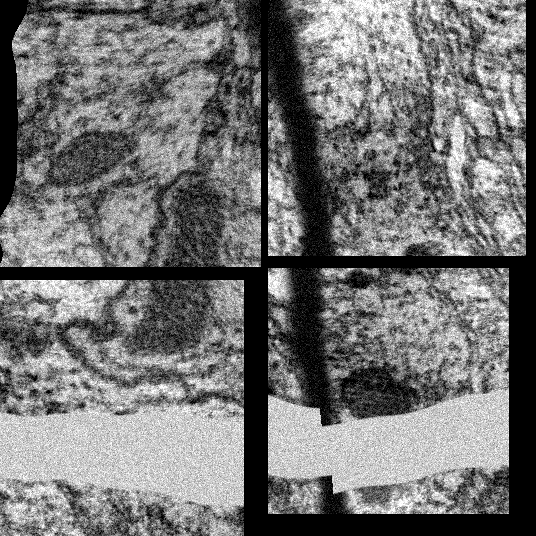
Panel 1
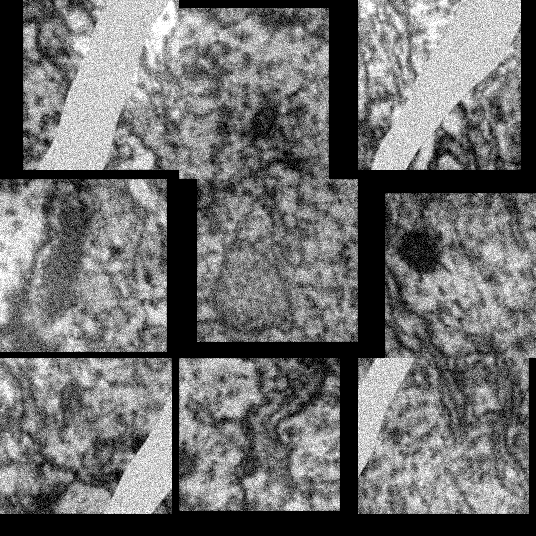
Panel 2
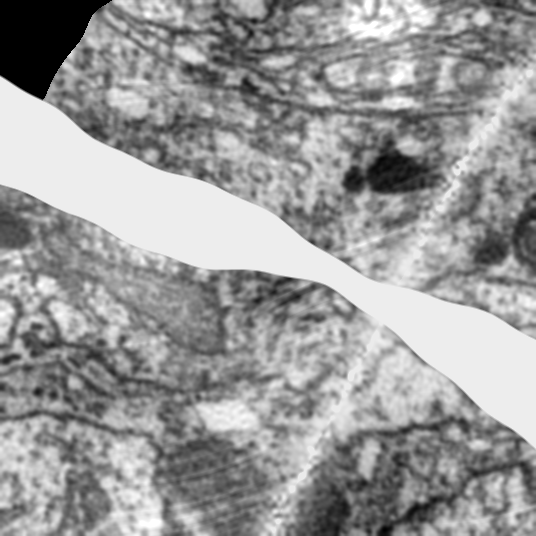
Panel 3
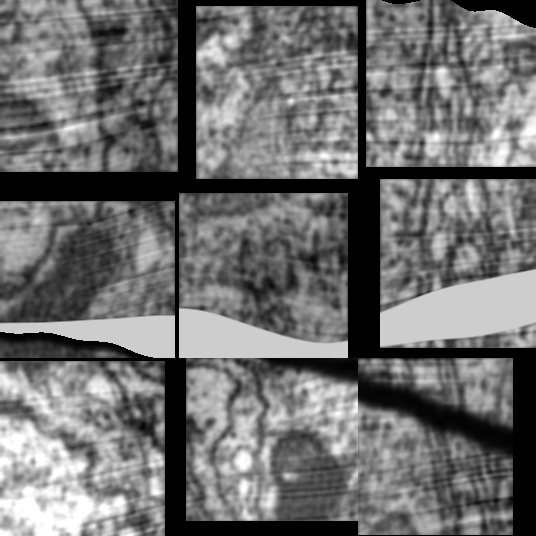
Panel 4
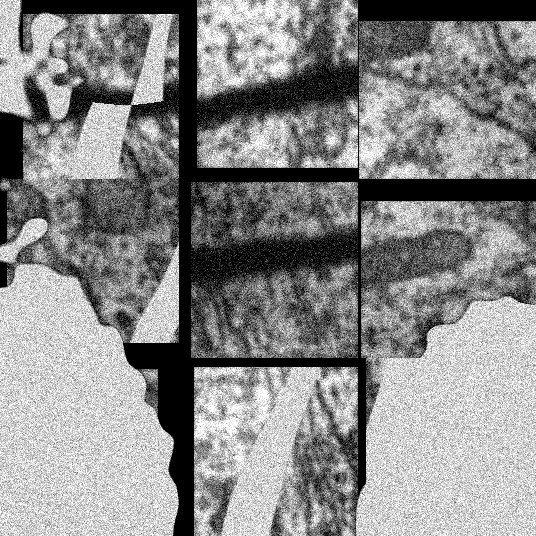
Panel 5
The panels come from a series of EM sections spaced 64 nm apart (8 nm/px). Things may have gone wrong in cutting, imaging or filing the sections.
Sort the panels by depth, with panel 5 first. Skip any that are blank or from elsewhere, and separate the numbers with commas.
5, 2, 1, 4, 3

